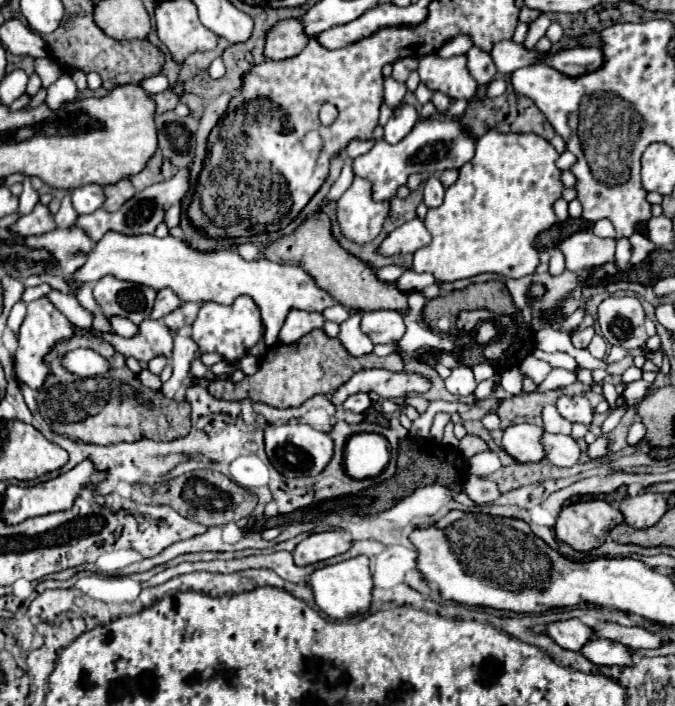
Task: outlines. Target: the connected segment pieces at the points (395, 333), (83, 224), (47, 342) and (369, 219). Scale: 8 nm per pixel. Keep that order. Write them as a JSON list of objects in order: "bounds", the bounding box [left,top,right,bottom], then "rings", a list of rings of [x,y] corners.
[{"bounds":[360,310,404,344],"rings":[[[374,310],[374,312],[364,312],[360,330],[374,342],[374,344],[390,344],[398,342],[404,332],[404,320],[402,314],[396,310]]]},{"bounds":[76,168,190,242],"rings":[[[184,168],[176,176],[172,176],[170,180],[164,180],[160,184],[152,184],[152,186],[144,188],[142,192],[134,194],[132,200],[128,200],[118,212],[106,212],[104,208],[100,208],[94,214],[78,216],[76,224],[80,228],[84,228],[94,242],[100,240],[100,236],[104,236],[104,232],[108,232],[108,230],[116,230],[122,234],[152,234],[156,230],[156,226],[164,220],[166,210],[170,206],[174,206],[176,202],[180,202],[188,190],[190,190],[190,168]]]},{"bounds":[14,300,72,390],"rings":[[[34,300],[28,302],[28,314],[20,326],[18,334],[18,352],[16,352],[16,364],[14,364],[14,374],[20,382],[28,384],[32,390],[38,390],[46,376],[50,374],[48,366],[44,364],[46,352],[50,352],[52,344],[58,340],[66,340],[72,336],[72,324],[66,320],[66,316],[50,302],[50,300]]]},{"bounds":[336,176,390,242],"rings":[[[354,176],[352,186],[336,200],[338,224],[342,228],[342,234],[352,242],[372,242],[380,234],[382,224],[388,216],[388,210],[390,210],[390,200],[376,202],[372,198],[372,184],[368,184],[368,180],[360,178],[360,176]]]}]

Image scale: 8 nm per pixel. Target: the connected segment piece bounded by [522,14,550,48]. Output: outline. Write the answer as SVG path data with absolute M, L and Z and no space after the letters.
M540 14L536 20L528 22L528 34L526 34L526 40L522 42L524 48L532 48L544 36L548 26L550 26L550 20L548 20L546 14Z

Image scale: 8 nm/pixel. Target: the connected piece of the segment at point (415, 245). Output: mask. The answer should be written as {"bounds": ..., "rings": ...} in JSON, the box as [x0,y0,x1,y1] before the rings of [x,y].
{"bounds":[378,218,430,256],"rings":[[[414,218],[414,222],[406,222],[400,228],[394,228],[378,246],[378,254],[382,256],[398,256],[398,254],[414,254],[418,248],[430,242],[430,234],[424,228],[424,222]]]}

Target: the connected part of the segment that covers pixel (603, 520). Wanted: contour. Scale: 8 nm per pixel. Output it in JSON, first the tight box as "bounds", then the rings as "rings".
{"bounds":[554,500,624,552],"rings":[[[586,500],[562,508],[554,532],[556,538],[578,552],[596,550],[604,542],[604,534],[624,522],[620,510],[604,500]]]}

